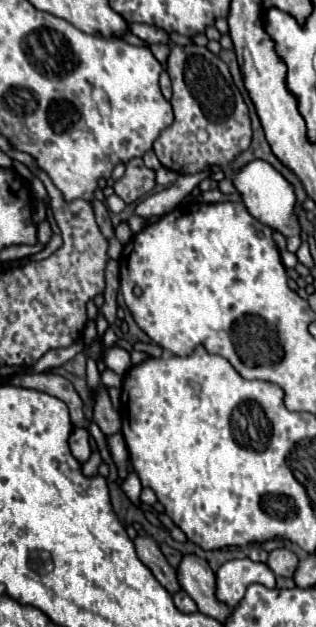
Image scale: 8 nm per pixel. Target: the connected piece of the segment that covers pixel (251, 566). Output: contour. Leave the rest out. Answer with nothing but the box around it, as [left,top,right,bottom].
[217,558,275,608]

